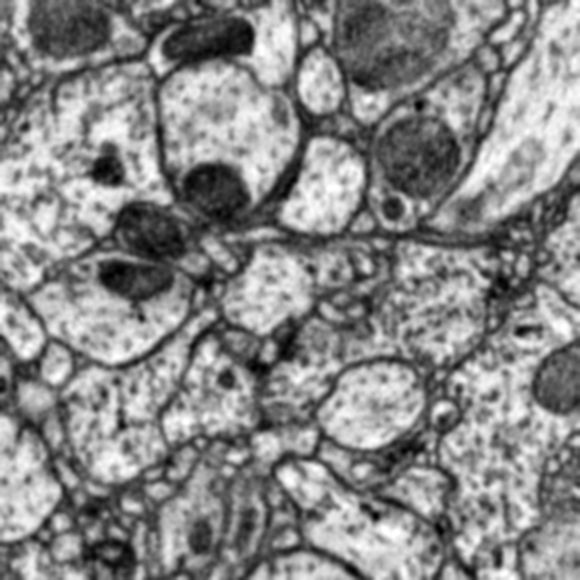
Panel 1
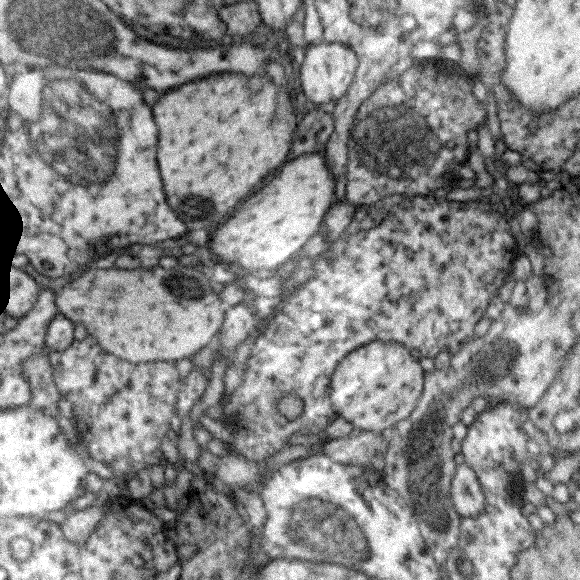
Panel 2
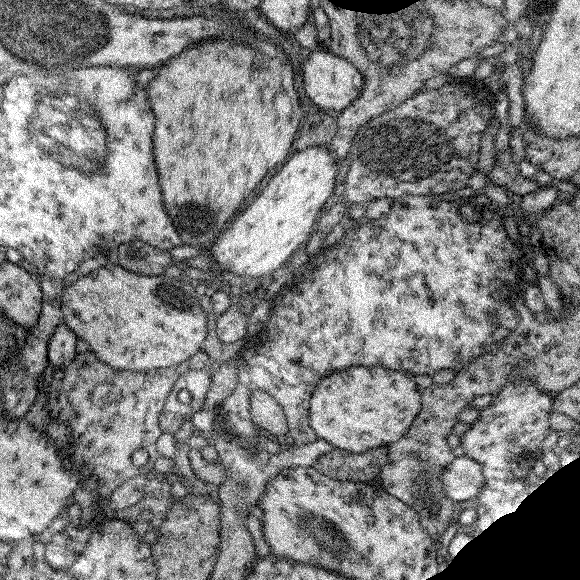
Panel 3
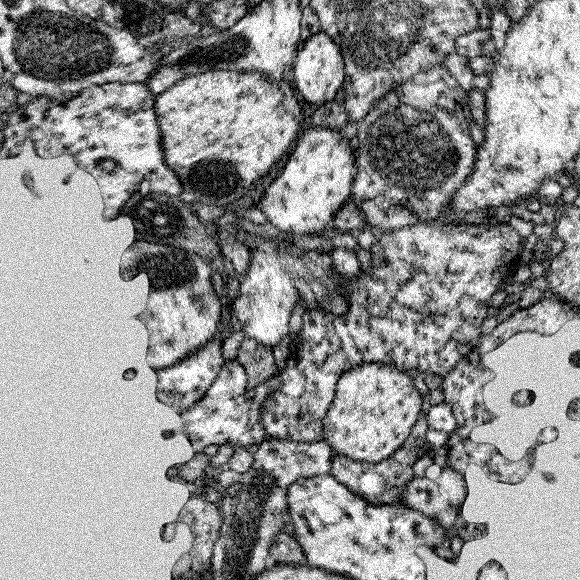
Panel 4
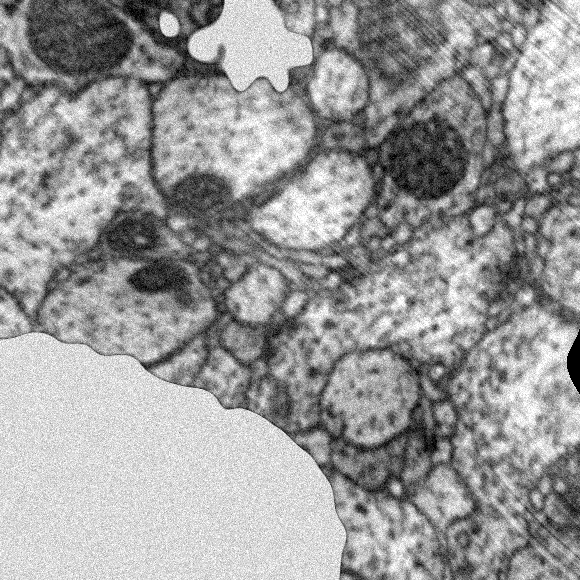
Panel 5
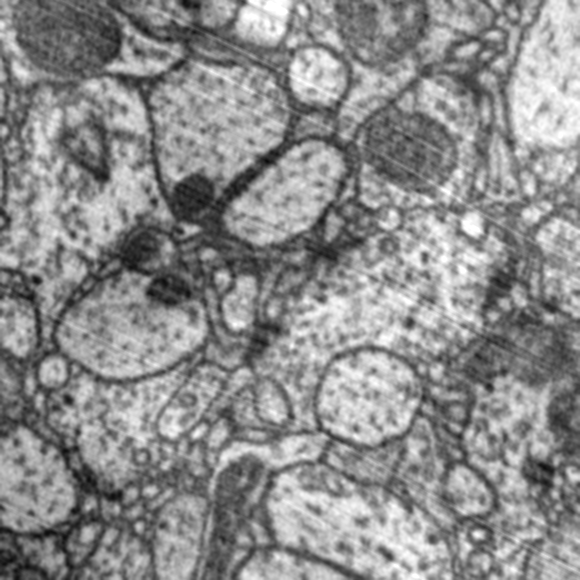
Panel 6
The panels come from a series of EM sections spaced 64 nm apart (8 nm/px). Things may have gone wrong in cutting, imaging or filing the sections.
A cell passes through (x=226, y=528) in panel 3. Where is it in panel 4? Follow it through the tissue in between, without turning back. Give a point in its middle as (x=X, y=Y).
(x=252, y=509)

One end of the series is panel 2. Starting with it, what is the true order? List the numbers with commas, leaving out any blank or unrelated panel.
2, 3, 6, 5, 4, 1

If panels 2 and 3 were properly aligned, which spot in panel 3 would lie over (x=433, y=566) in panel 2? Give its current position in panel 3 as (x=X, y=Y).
(x=430, y=556)

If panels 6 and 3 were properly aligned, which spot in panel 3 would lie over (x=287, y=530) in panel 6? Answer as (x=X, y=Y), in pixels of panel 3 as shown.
(x=291, y=537)

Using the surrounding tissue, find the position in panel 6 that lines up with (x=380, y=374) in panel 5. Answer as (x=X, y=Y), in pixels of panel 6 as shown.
(x=376, y=375)

